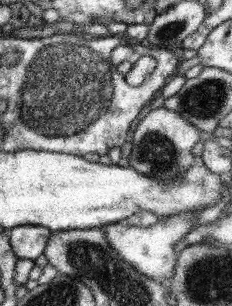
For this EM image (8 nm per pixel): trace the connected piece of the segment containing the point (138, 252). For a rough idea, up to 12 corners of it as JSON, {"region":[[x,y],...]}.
{"region":[[199,212],[150,227],[104,225],[107,242],[140,274],[169,279],[175,246]]}

